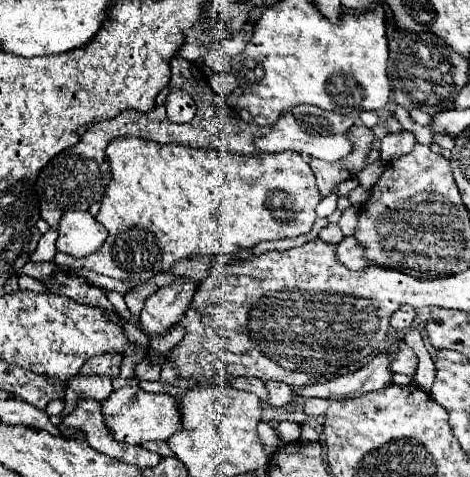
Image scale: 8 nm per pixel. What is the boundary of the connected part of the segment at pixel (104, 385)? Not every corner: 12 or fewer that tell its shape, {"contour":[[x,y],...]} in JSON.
{"contour":[[73,376],[65,388],[63,416],[77,400],[105,400],[113,392],[109,376]]}

